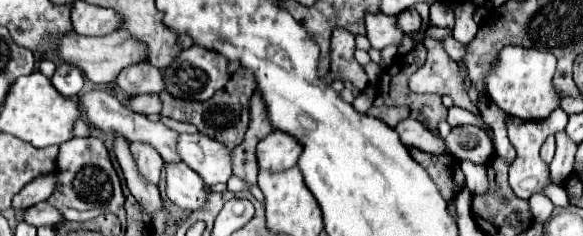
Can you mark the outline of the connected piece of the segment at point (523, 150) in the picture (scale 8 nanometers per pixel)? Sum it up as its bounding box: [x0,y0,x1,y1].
[505,109,567,199]

